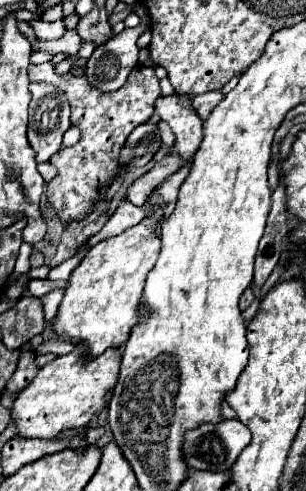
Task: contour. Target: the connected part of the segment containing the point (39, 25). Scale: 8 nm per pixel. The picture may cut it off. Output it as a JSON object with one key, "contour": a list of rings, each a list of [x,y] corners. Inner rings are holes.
{"contour":[[[33,20],[31,22],[37,38],[43,38],[43,40],[57,40],[61,38],[67,28],[63,24],[63,20],[57,20],[57,22],[43,22],[43,20]]]}

